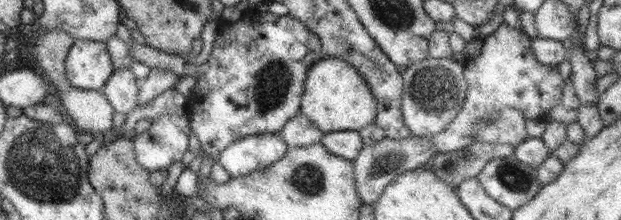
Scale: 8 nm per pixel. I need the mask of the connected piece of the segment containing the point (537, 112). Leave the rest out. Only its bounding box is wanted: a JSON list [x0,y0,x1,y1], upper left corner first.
[429,23,565,153]

